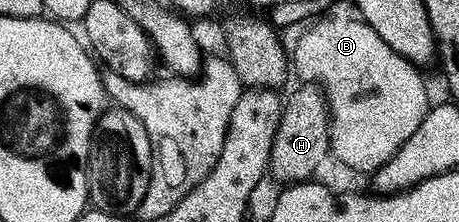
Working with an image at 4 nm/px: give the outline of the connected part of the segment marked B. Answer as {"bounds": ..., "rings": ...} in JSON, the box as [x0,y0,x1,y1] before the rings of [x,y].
{"bounds":[292,17,429,173],"rings":[[[330,17],[311,22],[305,28],[307,31],[299,37],[294,51],[292,47],[292,71],[322,88],[330,108],[330,150],[333,158],[338,158],[354,171],[373,173],[402,148],[404,141],[408,141],[416,129],[420,129],[420,121],[424,121],[429,108],[424,75],[418,72],[421,70],[415,64],[400,57],[400,53],[396,53],[396,49],[392,49],[392,45],[388,45],[388,41],[384,41],[384,37],[380,37],[376,29],[362,22],[361,18],[326,18]]]}

